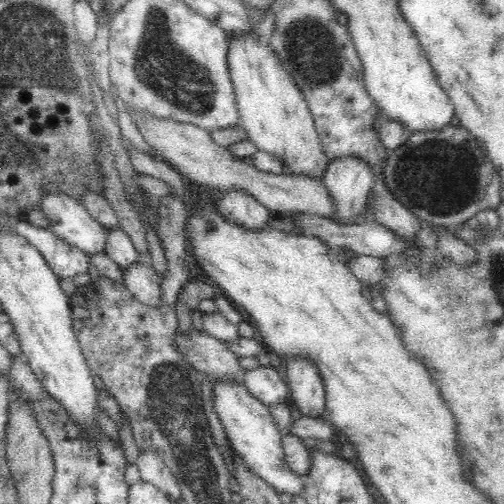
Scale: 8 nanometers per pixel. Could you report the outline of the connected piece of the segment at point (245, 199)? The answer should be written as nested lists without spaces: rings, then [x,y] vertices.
[[[242,189],[222,191],[222,198],[219,199],[217,205],[218,211],[226,221],[240,223],[247,230],[262,230],[271,216],[263,204]]]

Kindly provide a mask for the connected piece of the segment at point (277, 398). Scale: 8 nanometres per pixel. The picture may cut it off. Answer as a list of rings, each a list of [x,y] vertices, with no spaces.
[[[270,365],[247,370],[244,380],[250,394],[266,406],[288,402],[288,385]]]

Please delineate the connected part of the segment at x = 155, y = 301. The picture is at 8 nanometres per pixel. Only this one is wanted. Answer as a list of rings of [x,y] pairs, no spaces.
[[[138,263],[132,264],[130,268],[122,270],[122,277],[125,288],[137,301],[153,308],[162,306],[161,278],[153,268],[146,268]]]

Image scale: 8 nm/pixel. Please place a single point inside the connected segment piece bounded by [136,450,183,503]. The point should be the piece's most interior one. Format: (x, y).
(153, 469)

